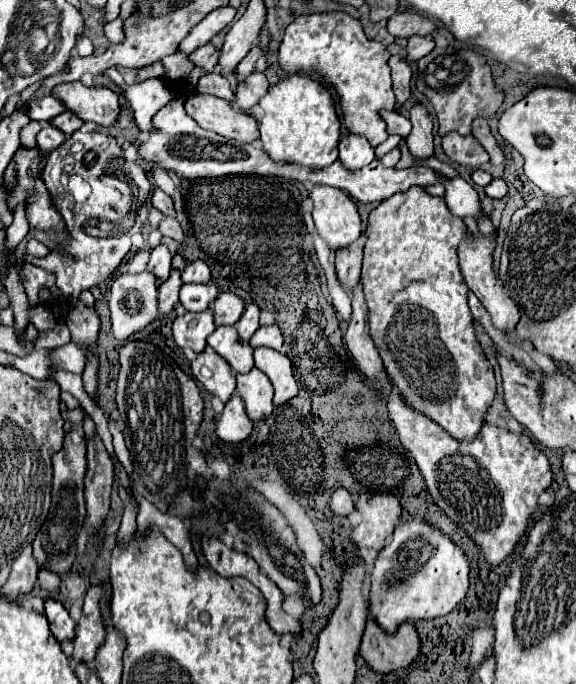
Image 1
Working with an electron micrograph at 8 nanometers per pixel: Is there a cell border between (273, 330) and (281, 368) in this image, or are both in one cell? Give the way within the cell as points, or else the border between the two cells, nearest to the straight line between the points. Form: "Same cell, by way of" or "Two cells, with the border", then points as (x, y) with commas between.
Two cells, with the border (254, 349), (258, 347), (269, 347), (273, 348), (273, 350), (280, 351)

